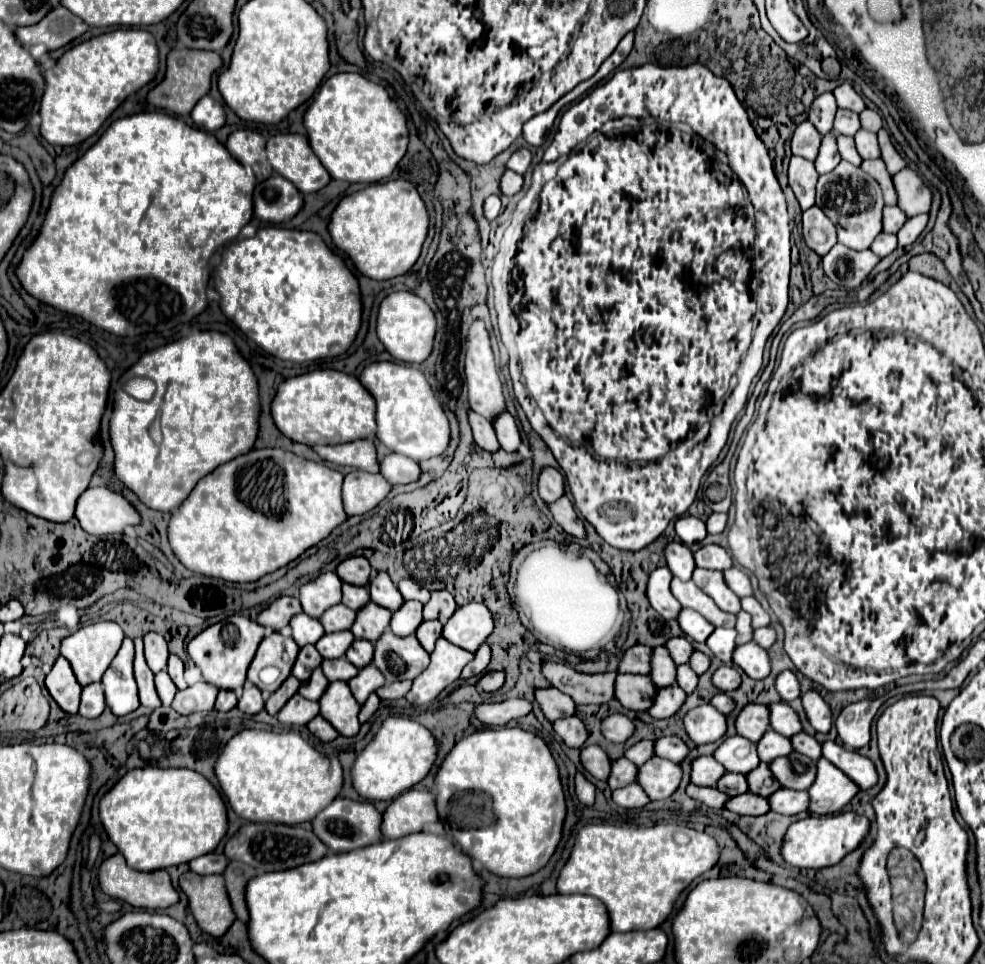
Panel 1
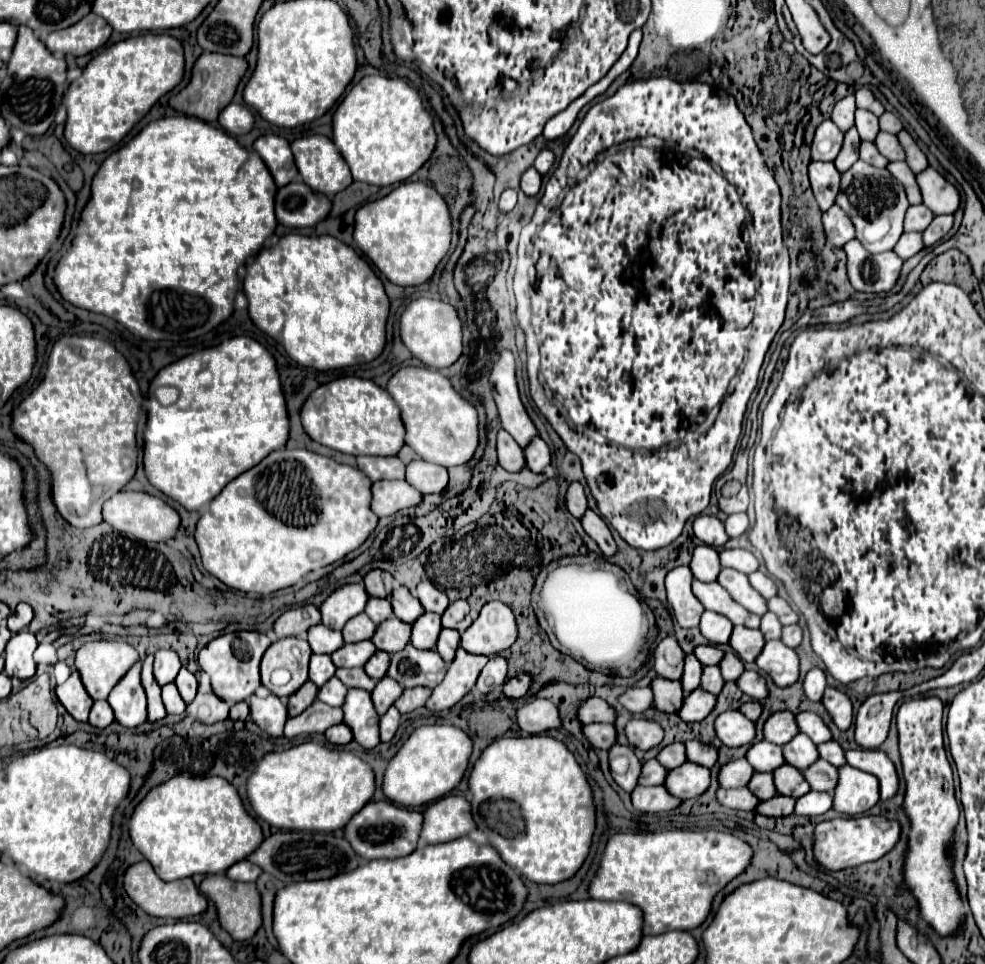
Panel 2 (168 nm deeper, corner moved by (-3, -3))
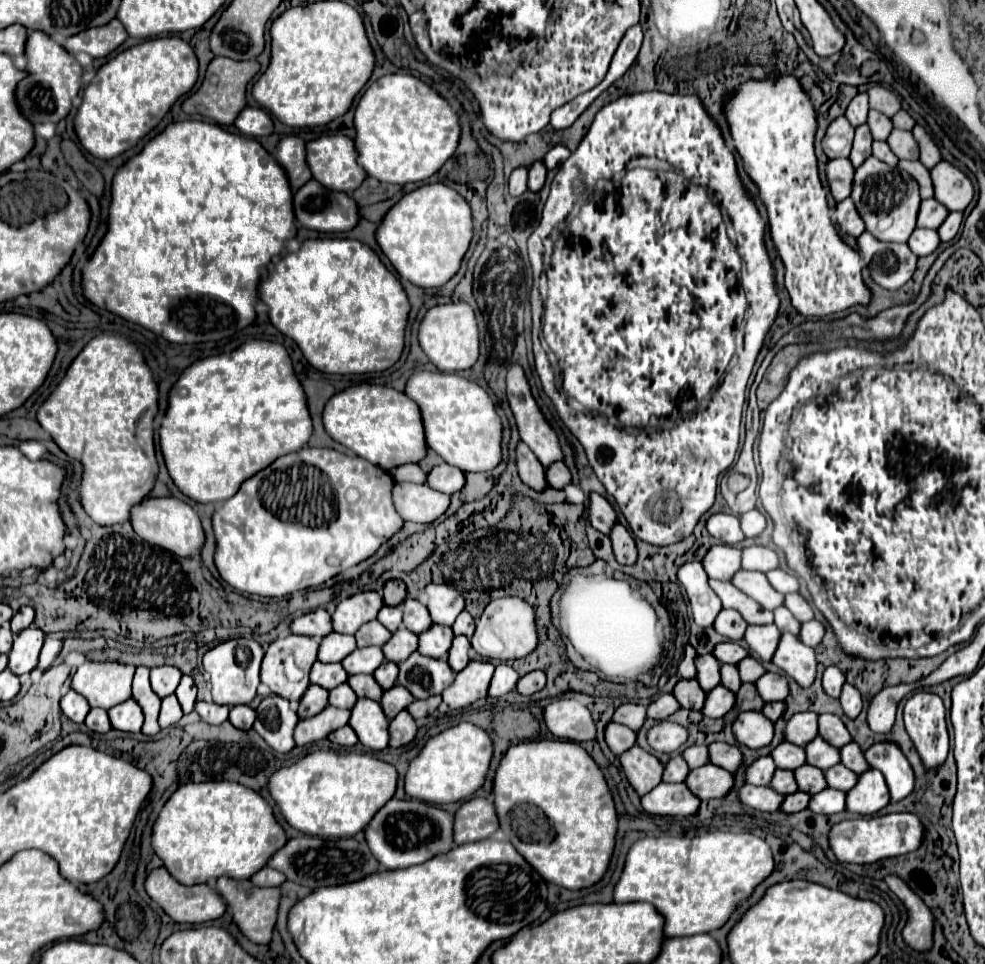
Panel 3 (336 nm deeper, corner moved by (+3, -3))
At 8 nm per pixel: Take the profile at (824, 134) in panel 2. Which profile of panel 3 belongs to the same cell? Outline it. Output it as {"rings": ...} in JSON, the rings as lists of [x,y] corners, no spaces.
{"rings":[[[838,117],[834,123],[830,123],[826,137],[824,137],[824,151],[830,159],[836,157],[848,157],[854,141],[854,127],[846,117]]]}

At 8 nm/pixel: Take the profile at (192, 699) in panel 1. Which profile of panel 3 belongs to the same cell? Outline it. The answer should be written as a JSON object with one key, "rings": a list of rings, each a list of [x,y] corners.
{"rings":[[[198,701],[196,711],[202,717],[202,721],[206,721],[210,725],[224,723],[230,713],[230,709],[226,705],[216,705],[216,703],[208,703],[208,701]]]}

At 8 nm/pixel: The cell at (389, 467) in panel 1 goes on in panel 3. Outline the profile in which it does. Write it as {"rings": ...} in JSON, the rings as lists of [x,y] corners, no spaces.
{"rings":[[[442,463],[438,467],[434,467],[428,473],[428,487],[442,491],[442,493],[456,493],[466,485],[466,477],[458,467],[450,467],[448,463]]]}

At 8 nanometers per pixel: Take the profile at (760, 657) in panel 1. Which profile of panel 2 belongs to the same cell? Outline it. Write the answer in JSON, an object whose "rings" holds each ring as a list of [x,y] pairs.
{"rings":[[[768,641],[756,657],[756,665],[778,687],[788,687],[798,681],[798,655],[780,641]]]}

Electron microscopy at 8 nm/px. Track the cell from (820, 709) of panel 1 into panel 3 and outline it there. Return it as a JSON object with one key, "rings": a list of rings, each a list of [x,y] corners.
{"rings":[[[846,683],[842,689],[842,695],[840,695],[840,703],[842,703],[842,709],[848,717],[858,717],[862,711],[864,699],[862,699],[862,693],[854,685]]]}

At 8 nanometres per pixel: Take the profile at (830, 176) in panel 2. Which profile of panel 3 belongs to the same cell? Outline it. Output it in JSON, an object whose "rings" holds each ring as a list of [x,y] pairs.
{"rings":[[[832,159],[828,163],[828,183],[836,201],[850,197],[850,185],[854,179],[854,167],[848,159]]]}

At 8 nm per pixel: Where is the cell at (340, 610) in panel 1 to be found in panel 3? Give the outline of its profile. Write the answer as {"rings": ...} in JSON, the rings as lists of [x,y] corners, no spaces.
{"rings":[[[370,621],[362,625],[354,637],[358,641],[358,647],[370,647],[370,645],[384,645],[386,641],[390,641],[392,633],[380,621]]]}

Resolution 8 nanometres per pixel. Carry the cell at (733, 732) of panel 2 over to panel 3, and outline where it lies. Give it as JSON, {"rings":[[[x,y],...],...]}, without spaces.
{"rings":[[[760,711],[740,713],[734,721],[734,735],[748,749],[762,749],[774,739],[774,721],[762,717]]]}

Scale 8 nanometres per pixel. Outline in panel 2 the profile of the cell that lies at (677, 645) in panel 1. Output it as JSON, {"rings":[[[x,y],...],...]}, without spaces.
{"rings":[[[698,645],[694,649],[694,655],[702,665],[718,665],[720,659],[724,657],[724,651],[720,651],[714,645]]]}

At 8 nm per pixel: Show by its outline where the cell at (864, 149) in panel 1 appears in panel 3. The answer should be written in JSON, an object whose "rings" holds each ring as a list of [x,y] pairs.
{"rings":[[[894,129],[888,137],[890,149],[900,157],[900,159],[918,159],[914,157],[918,153],[918,143],[914,141],[914,135],[910,131]]]}

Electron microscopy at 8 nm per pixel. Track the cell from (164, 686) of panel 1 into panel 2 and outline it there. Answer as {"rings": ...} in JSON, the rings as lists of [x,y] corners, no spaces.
{"rings":[[[168,683],[168,685],[162,687],[162,699],[164,699],[164,705],[166,705],[168,713],[172,713],[172,715],[182,715],[184,713],[186,703],[182,701],[174,683]]]}

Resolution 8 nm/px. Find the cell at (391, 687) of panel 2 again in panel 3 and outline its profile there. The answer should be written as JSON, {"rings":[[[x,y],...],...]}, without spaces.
{"rings":[[[394,685],[392,689],[384,691],[380,705],[382,705],[386,717],[394,719],[400,711],[406,709],[406,705],[410,705],[410,701],[414,701],[412,693],[406,687],[402,687],[402,685]]]}

